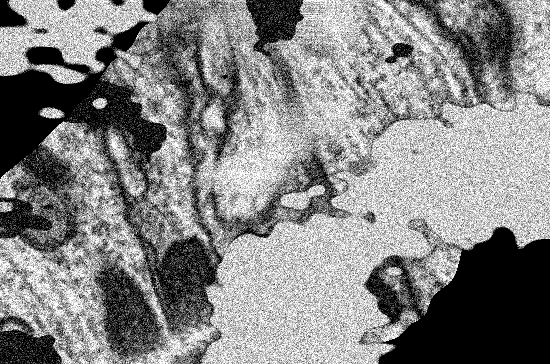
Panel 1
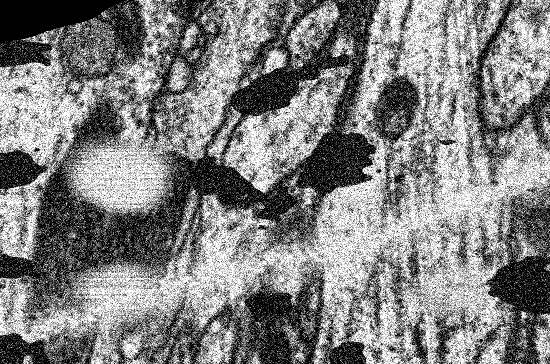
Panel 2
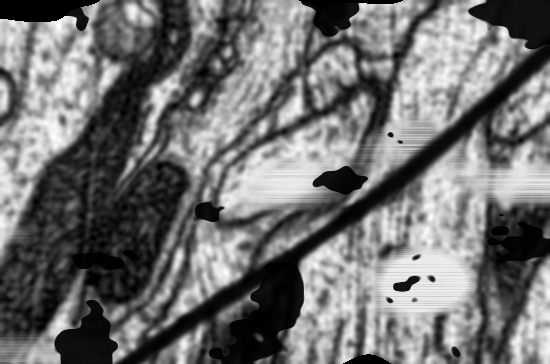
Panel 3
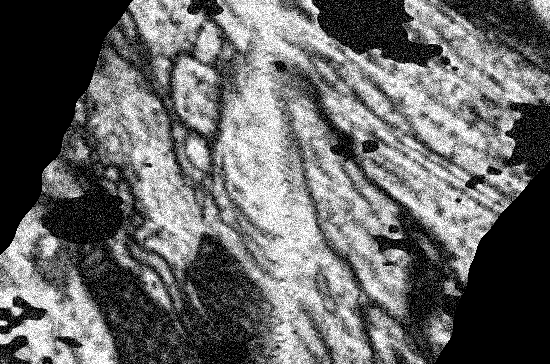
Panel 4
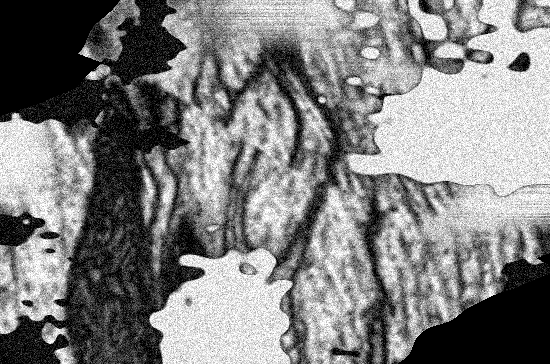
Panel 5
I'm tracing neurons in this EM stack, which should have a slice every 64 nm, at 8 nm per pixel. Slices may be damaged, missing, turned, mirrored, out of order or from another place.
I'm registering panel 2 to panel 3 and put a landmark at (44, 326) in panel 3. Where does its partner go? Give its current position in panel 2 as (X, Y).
(91, 342)

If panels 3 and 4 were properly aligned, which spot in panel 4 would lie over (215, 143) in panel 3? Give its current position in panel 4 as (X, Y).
(187, 216)

